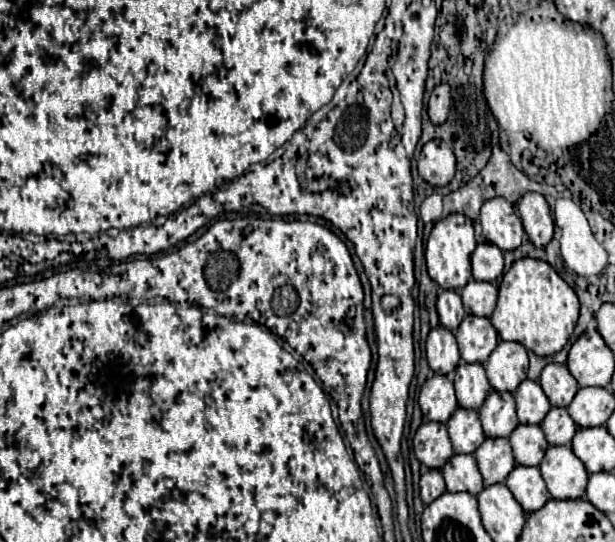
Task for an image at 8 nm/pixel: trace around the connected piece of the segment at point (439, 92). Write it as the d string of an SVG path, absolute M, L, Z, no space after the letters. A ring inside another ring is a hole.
M440 83L434 87L430 101L428 101L428 115L430 115L432 123L436 123L436 125L444 123L448 117L448 109L450 109L450 85Z

